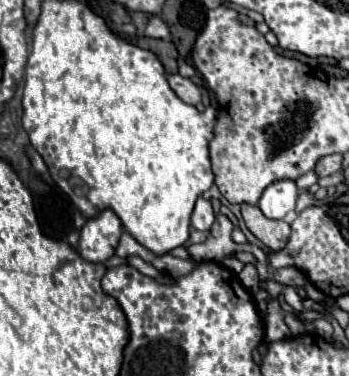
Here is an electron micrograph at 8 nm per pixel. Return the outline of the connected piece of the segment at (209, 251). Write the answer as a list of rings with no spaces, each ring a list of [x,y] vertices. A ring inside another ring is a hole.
[[[217,215],[215,223],[211,227],[211,235],[205,243],[197,243],[197,245],[185,245],[187,251],[193,255],[193,259],[197,263],[205,263],[205,261],[215,261],[221,263],[223,257],[235,253],[235,251],[255,251],[257,247],[251,247],[249,243],[245,245],[237,245],[231,241],[231,231],[233,231],[233,223],[225,217],[225,215]]]

